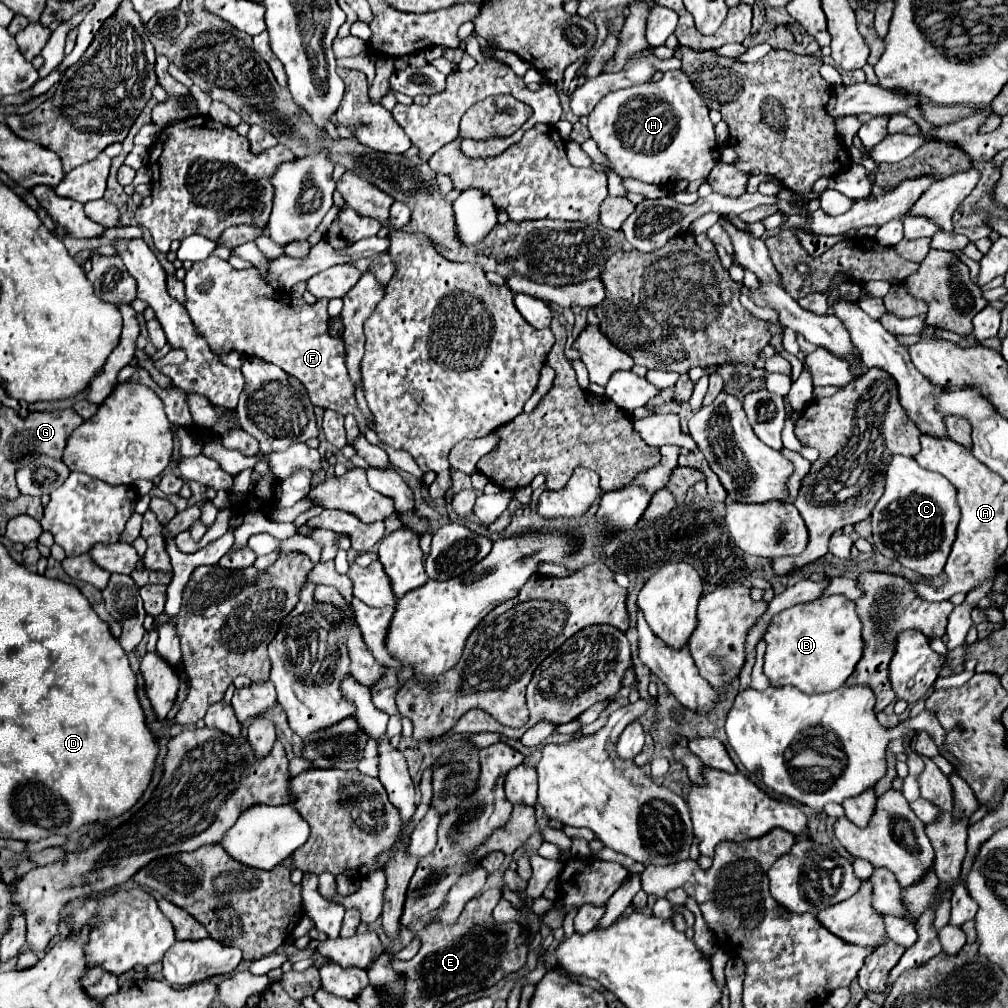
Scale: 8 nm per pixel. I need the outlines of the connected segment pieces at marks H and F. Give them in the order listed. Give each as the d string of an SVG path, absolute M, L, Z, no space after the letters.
M683 70L665 72L659 82L645 82L639 86L609 92L589 114L589 132L597 142L599 150L607 156L603 168L615 172L621 178L635 178L639 182L667 186L677 180L705 180L713 166L719 162L717 140L713 132L713 122L709 120L709 110L705 100L687 78Z
M209 256L203 262L195 262L185 276L185 308L191 316L191 322L199 336L203 336L215 356L223 356L229 352L239 352L249 358L259 358L269 364L277 364L287 374L295 376L309 392L311 404L323 410L335 410L339 414L353 414L361 436L367 432L367 418L359 410L355 400L355 384L349 378L349 370L345 366L345 342L341 336L329 336L329 300L317 300L317 304L309 306L303 298L293 298L291 292L281 292L265 284L255 268L235 270L227 260L217 256Z

